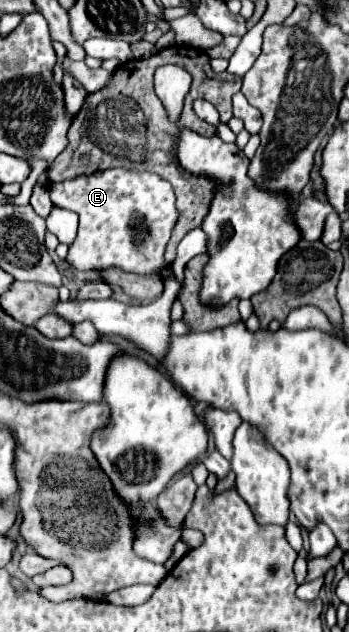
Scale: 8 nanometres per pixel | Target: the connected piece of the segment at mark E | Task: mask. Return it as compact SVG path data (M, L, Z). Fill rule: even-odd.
M105 169L47 188L53 205L79 215L79 233L69 247L67 261L77 271L121 267L135 273L159 271L165 279L171 271L163 263L165 245L177 221L173 187L155 173L135 169Z

